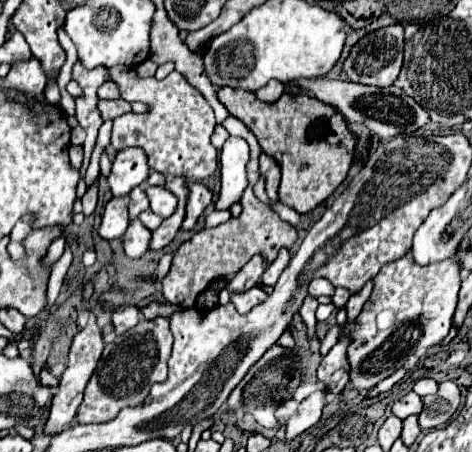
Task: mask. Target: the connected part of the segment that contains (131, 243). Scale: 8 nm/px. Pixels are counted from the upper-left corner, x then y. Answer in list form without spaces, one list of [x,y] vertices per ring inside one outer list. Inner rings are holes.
[[[135,218],[125,234],[123,246],[125,246],[125,254],[129,258],[141,258],[147,250],[149,250],[149,242],[151,242],[151,230],[147,226],[143,226],[143,222],[139,218]]]

